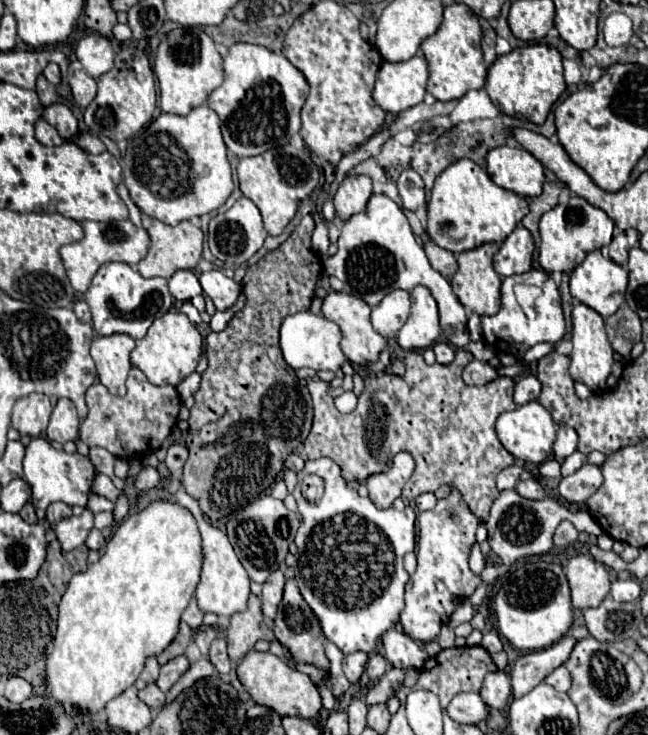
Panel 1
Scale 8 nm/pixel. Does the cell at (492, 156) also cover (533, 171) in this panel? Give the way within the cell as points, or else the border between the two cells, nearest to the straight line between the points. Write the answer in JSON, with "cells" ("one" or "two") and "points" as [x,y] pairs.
{"cells":"one","points":[[511,168]]}

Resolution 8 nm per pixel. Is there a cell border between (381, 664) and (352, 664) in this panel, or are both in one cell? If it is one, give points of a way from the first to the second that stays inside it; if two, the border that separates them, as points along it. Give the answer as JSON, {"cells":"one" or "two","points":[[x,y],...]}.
{"cells":"two","points":[[365,677],[366,666],[368,663],[368,654]]}

